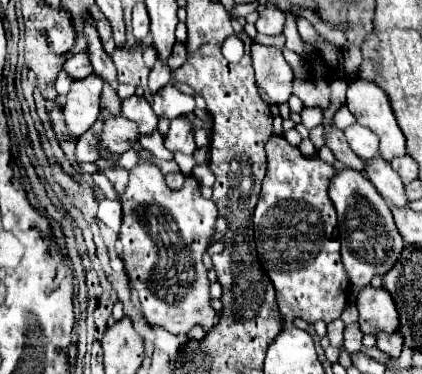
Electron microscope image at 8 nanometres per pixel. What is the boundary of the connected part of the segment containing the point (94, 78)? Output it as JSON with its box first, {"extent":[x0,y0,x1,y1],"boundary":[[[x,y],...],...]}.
{"extent":[63,74,103,136],"boundary":[[[97,74],[73,82],[67,94],[67,104],[63,106],[65,122],[71,136],[81,136],[97,120],[101,90],[103,90],[103,78]]]}

